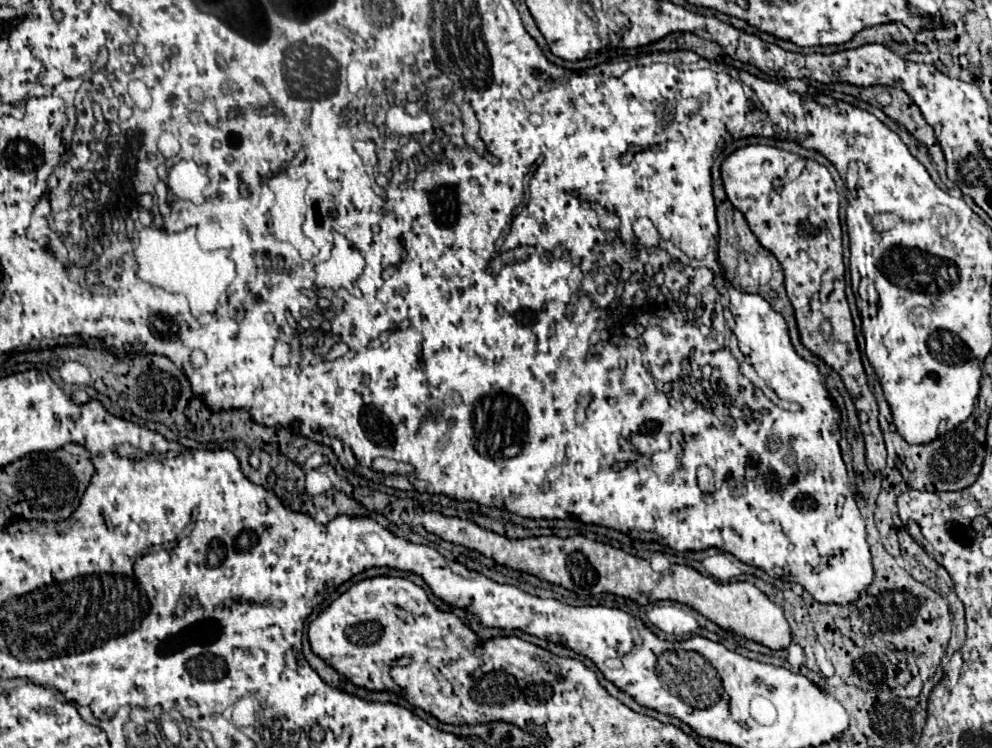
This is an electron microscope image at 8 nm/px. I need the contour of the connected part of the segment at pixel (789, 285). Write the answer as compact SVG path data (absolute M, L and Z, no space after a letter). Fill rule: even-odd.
M746 145L740 147L738 151L734 151L728 159L724 159L722 163L722 181L724 181L724 189L726 195L730 199L730 203L744 213L752 233L758 237L760 245L766 247L768 251L772 251L776 255L776 259L780 261L782 269L784 269L784 285L788 299L794 307L794 317L796 317L796 325L798 325L798 333L800 333L800 341L806 349L810 349L816 357L820 357L828 367L832 367L844 381L856 411L858 411L858 419L860 419L860 429L866 441L866 465L870 471L880 471L886 465L886 447L884 447L884 439L882 439L882 429L878 425L878 405L876 399L870 390L864 367L862 367L862 359L860 359L860 350L855 335L854 323L852 323L852 315L850 315L850 307L844 295L844 263L842 263L842 229L840 229L840 219L838 219L838 193L836 193L836 185L832 175L828 173L828 169L820 163L816 163L814 159L806 159L806 165L802 169L802 175L798 175L796 179L786 177L788 167L798 159L798 155L776 149L776 147L768 147L768 145ZM824 269L834 269L836 273L836 289L828 295L826 303L820 303L818 293L820 293L820 277L824 273Z

